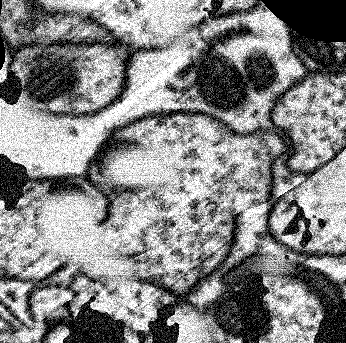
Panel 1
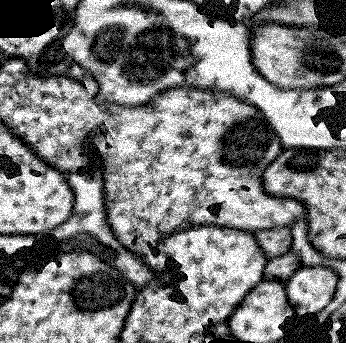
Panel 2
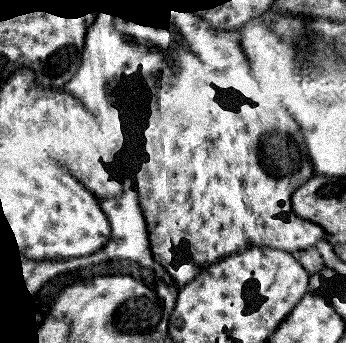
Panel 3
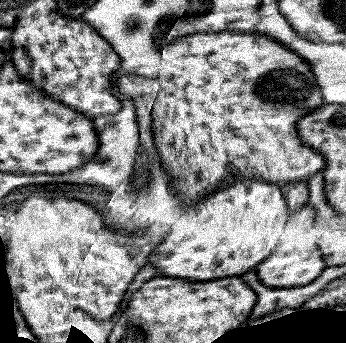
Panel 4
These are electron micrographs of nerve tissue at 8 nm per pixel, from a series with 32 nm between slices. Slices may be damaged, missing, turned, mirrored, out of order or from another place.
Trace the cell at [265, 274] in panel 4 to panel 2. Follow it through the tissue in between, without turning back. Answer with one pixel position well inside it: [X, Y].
[266, 316]

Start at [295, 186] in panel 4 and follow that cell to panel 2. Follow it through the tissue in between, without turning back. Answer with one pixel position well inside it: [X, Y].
[275, 242]

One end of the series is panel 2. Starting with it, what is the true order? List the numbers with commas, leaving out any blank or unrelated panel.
2, 1, 3, 4

